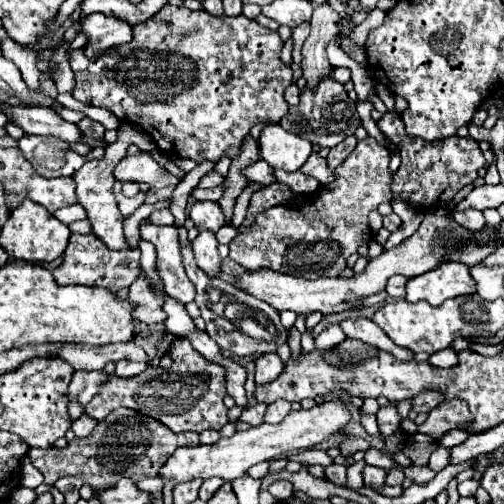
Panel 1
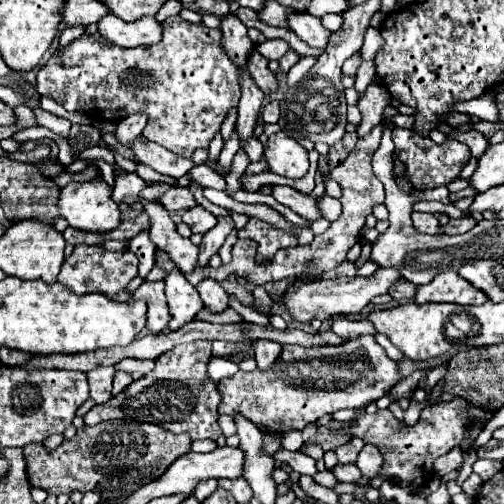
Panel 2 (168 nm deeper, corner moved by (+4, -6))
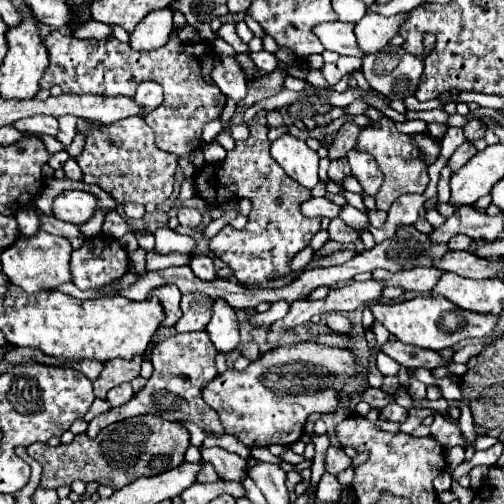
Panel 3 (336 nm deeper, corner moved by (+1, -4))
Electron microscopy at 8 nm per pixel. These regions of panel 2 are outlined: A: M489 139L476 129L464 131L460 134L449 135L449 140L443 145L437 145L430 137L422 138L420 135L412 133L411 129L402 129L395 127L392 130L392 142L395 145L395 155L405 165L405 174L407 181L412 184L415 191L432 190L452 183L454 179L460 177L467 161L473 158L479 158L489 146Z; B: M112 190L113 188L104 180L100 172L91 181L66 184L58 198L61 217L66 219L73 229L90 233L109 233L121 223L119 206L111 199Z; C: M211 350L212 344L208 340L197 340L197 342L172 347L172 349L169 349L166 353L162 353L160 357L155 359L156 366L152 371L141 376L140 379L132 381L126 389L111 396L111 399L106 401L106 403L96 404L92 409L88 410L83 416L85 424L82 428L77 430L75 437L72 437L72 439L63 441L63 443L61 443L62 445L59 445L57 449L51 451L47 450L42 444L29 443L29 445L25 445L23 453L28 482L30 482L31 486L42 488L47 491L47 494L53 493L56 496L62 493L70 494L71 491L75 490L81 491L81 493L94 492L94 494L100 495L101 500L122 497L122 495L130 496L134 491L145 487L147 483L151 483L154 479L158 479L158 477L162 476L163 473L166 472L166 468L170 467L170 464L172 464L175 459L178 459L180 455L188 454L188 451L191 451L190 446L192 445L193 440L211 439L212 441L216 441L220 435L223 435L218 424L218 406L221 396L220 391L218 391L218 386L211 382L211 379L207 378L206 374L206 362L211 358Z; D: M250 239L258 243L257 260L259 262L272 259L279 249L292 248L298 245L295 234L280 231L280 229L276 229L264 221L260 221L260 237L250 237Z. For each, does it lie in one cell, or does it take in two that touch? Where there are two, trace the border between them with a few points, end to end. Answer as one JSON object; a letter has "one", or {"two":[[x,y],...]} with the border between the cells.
{"A":{"two":[[449,138],[453,137],[460,140],[470,151],[471,156]]},"B":"one","C":{"two":[[85,424],[128,418],[152,422],[174,433],[186,432],[193,439]]},"D":"one"}

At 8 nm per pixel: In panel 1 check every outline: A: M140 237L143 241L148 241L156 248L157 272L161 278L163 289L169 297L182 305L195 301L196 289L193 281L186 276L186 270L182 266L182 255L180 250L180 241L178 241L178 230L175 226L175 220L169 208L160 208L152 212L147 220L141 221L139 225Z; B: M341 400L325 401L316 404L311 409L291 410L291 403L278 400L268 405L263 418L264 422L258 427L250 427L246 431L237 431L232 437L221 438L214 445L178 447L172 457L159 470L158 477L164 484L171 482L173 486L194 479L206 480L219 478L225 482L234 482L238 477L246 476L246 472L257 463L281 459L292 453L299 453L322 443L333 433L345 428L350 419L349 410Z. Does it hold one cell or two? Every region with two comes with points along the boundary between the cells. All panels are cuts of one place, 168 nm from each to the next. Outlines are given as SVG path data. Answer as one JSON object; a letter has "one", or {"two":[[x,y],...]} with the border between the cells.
{"A":{"two":[[146,221],[152,224],[174,225]]},"B":{"two":[[290,409],[279,422],[264,422]]}}

